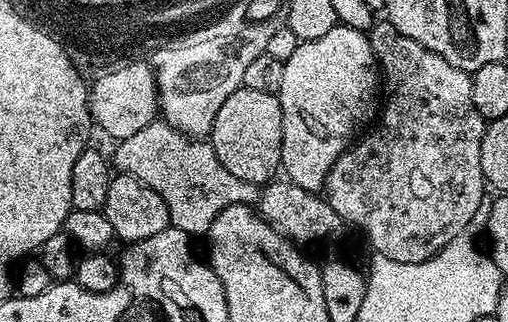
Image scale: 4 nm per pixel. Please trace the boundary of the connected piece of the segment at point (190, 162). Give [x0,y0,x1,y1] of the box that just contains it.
[111,120,262,236]

